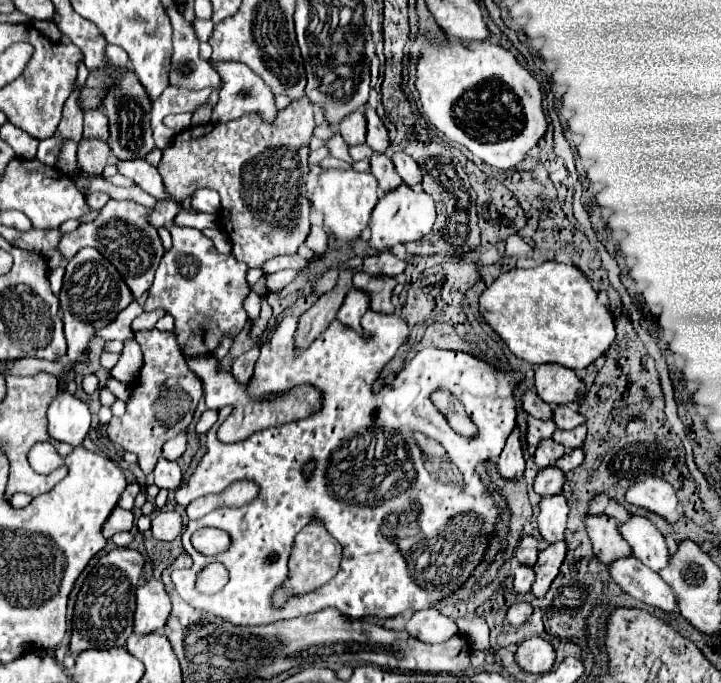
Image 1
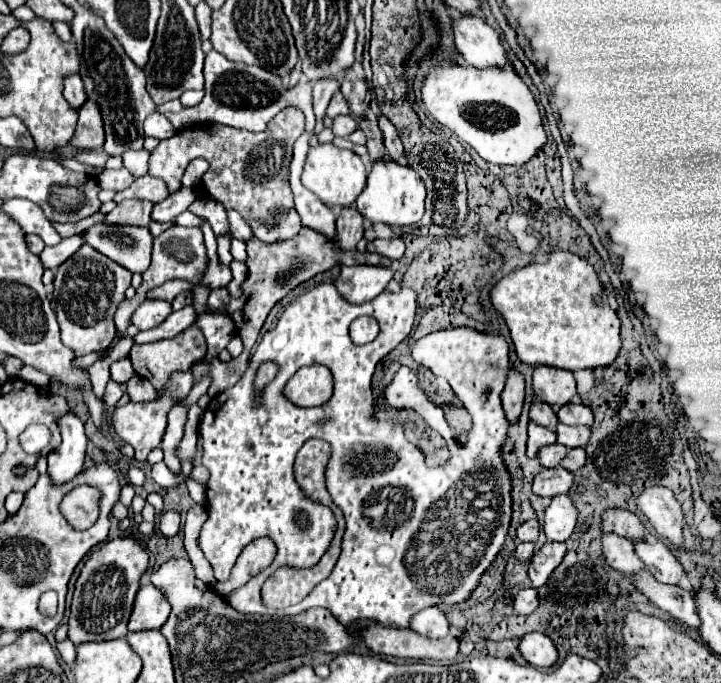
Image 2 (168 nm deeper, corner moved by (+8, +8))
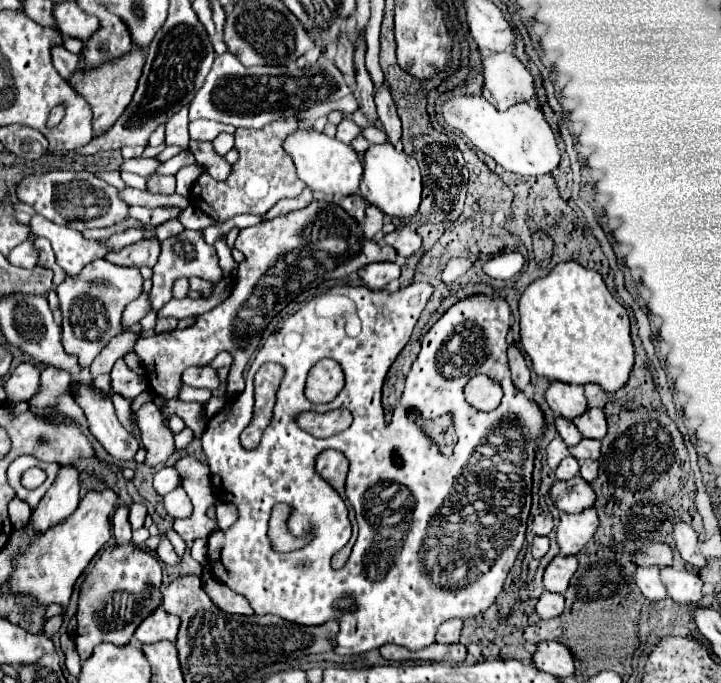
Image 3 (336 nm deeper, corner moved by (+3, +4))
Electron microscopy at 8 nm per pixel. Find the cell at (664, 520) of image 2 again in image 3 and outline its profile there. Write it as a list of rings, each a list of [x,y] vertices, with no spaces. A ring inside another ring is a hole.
[[[679,520],[673,524],[673,538],[675,538],[675,546],[677,546],[681,558],[687,564],[691,564],[693,568],[701,568],[705,564],[705,558],[701,556],[699,546],[697,546],[697,534],[687,522]]]

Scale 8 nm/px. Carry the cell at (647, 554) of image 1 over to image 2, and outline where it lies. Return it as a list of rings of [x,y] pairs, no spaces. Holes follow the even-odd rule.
[[[640,540],[634,544],[634,548],[656,580],[664,584],[680,584],[684,576],[684,568],[674,558],[674,554],[666,544],[658,540]]]

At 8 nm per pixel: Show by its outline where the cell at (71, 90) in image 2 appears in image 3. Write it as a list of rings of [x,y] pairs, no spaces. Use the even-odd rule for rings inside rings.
[[[57,46],[53,50],[53,66],[61,74],[61,78],[65,78],[65,80],[71,80],[71,76],[75,72],[83,70],[79,54],[73,54],[73,52],[65,50],[65,46]]]

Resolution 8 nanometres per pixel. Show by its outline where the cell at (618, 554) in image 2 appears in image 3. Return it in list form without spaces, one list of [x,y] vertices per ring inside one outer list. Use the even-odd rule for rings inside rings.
[[[637,566],[633,578],[635,578],[637,588],[645,594],[645,598],[649,598],[649,600],[667,598],[667,592],[665,592],[665,586],[661,584],[657,566]]]

